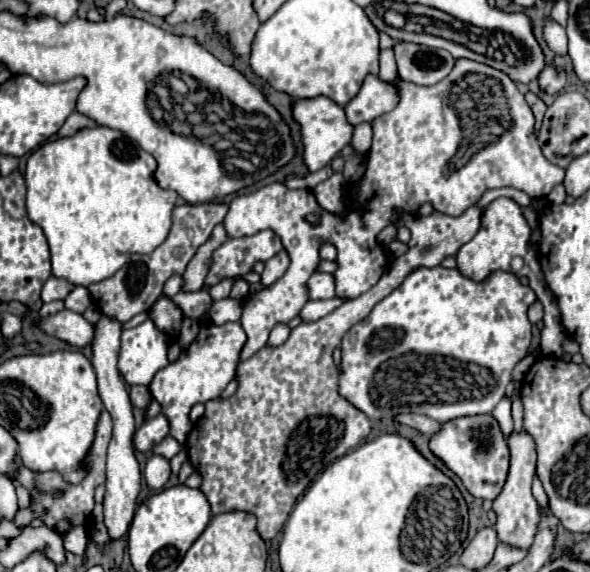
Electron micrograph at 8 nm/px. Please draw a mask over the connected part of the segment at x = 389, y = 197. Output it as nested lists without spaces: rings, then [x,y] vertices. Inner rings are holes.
[[[456,60],[452,72],[438,84],[418,86],[412,82],[398,80],[398,90],[400,90],[398,106],[392,112],[378,116],[372,122],[374,140],[370,152],[366,154],[366,172],[356,184],[350,186],[356,204],[350,206],[344,216],[330,214],[328,210],[324,210],[316,202],[310,190],[290,190],[280,182],[268,184],[244,196],[236,196],[230,202],[230,210],[224,218],[224,228],[228,236],[232,238],[254,236],[260,230],[270,228],[282,238],[282,244],[290,256],[290,266],[278,282],[244,300],[244,312],[240,324],[248,340],[242,348],[240,360],[248,360],[262,346],[266,346],[268,334],[278,322],[290,322],[294,316],[300,314],[302,306],[308,302],[308,280],[320,264],[320,246],[324,242],[334,244],[338,250],[336,294],[340,298],[356,298],[368,292],[390,266],[386,249],[377,241],[377,236],[388,224],[392,224],[394,218],[398,218],[398,208],[402,208],[408,214],[416,214],[418,208],[428,202],[442,214],[460,216],[466,208],[474,206],[474,202],[490,188],[512,186],[526,192],[534,200],[534,198],[546,198],[550,190],[564,180],[564,168],[554,166],[544,158],[538,140],[534,136],[532,110],[528,108],[524,96],[518,92],[516,84],[508,80],[504,72],[496,72],[494,68],[488,68],[486,64],[472,60]],[[310,214],[318,216],[318,224],[310,224],[306,220],[306,216]]]

